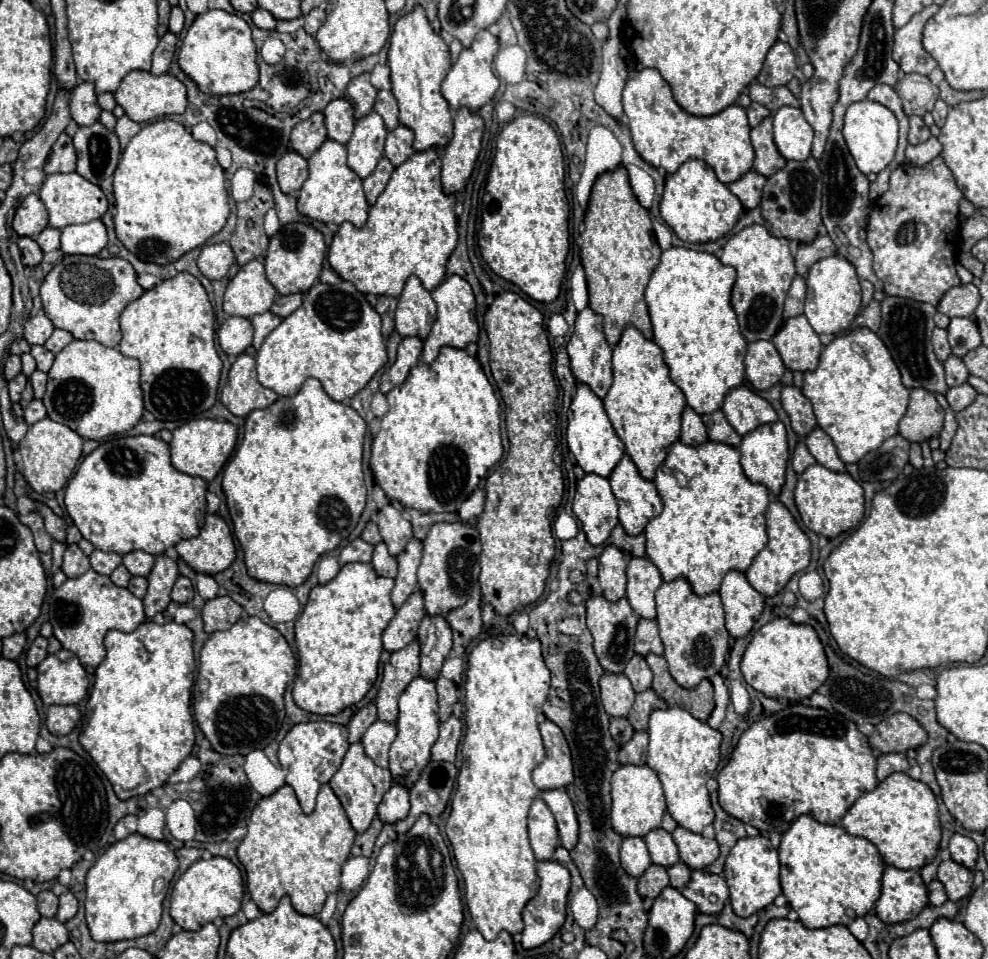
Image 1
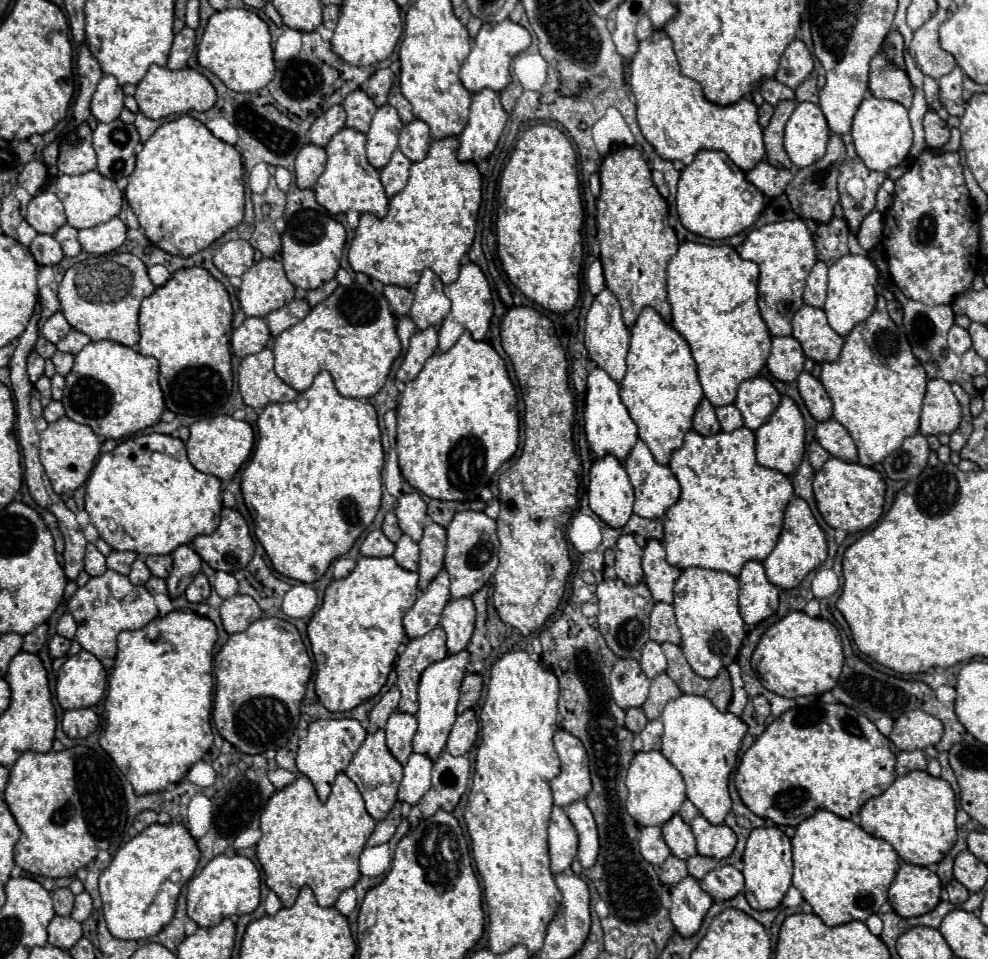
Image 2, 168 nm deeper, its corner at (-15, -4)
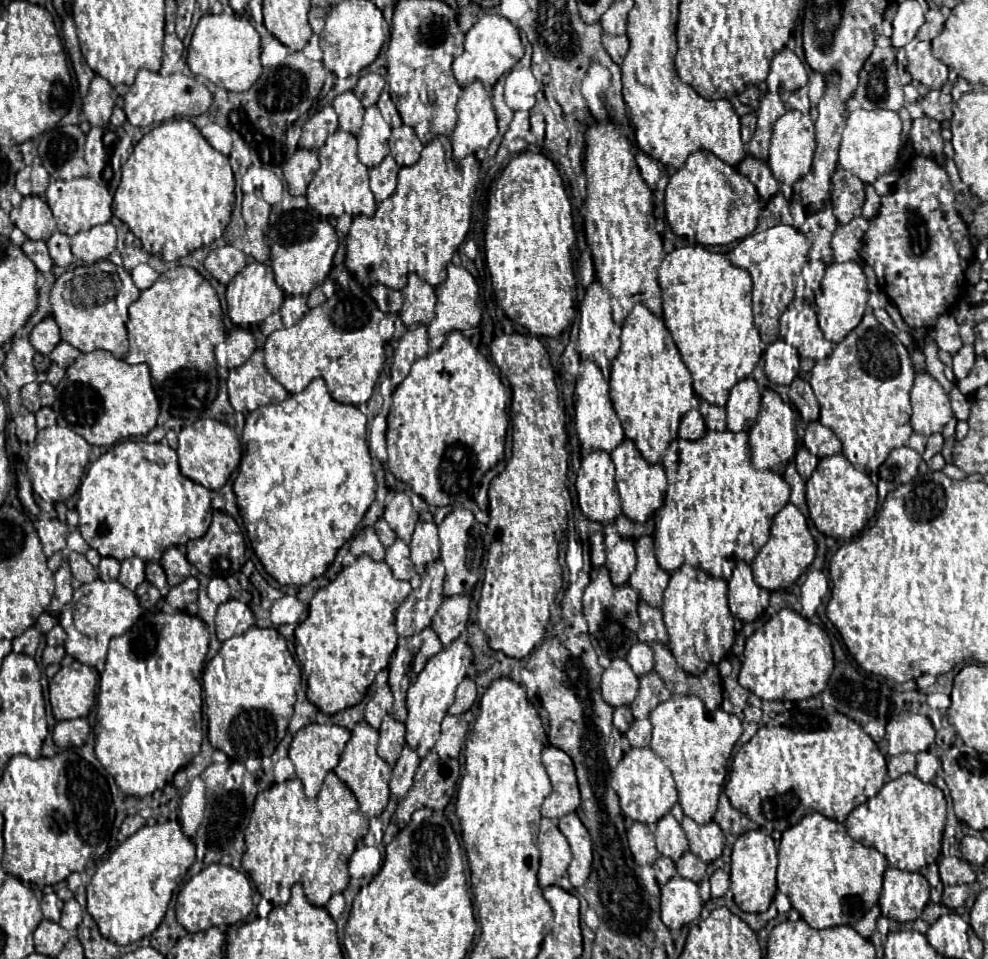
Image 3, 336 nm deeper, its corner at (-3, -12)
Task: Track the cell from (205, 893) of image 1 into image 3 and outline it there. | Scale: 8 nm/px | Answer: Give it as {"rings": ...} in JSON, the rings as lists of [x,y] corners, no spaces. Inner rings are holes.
{"rings":[[[211,863],[201,873],[191,877],[185,883],[185,887],[179,891],[177,907],[175,907],[177,921],[189,933],[205,931],[207,927],[213,925],[229,925],[239,917],[247,917],[251,911],[253,911],[253,903],[251,903],[251,887],[247,877],[241,871],[221,863]],[[225,915],[231,915],[231,919],[225,919]]]}

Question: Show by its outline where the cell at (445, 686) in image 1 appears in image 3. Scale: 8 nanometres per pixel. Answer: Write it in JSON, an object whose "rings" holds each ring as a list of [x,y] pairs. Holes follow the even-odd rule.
{"rings":[[[465,679],[465,681],[461,681],[461,683],[459,683],[459,687],[457,687],[457,697],[455,697],[455,703],[449,707],[449,713],[459,715],[459,713],[467,711],[467,709],[473,705],[475,697],[477,697],[475,681],[473,681],[473,679]]]}

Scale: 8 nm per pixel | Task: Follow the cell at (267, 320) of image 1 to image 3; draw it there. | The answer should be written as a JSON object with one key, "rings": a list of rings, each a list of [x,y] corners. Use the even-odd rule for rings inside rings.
{"rings":[[[285,295],[283,305],[279,309],[279,313],[283,317],[283,325],[285,327],[295,325],[305,315],[307,309],[309,309],[307,307],[307,297],[303,297],[303,295]]]}

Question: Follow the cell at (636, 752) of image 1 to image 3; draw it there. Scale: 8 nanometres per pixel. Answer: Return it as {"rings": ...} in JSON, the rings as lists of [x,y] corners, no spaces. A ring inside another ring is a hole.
{"rings":[[[635,719],[625,733],[633,747],[649,747],[651,743],[651,721],[649,719]]]}

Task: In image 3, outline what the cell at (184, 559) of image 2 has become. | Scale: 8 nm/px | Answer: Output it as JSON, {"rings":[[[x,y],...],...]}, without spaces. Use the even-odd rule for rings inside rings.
{"rings":[[[171,547],[171,549],[167,549],[167,551],[163,553],[161,565],[163,565],[165,573],[167,573],[169,587],[179,585],[183,579],[187,579],[187,577],[191,575],[191,565],[189,565],[189,561],[187,561],[185,555],[183,555],[179,549],[175,549],[175,547]]]}

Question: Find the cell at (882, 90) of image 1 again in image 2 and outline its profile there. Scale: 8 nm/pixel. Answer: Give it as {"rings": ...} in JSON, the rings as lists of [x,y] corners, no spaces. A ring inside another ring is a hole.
{"rings":[[[877,55],[871,63],[869,89],[879,99],[891,99],[891,101],[903,103],[903,107],[907,107],[907,109],[911,107],[913,91],[911,91],[911,83],[907,79],[907,73],[891,67],[883,59],[883,55]]]}

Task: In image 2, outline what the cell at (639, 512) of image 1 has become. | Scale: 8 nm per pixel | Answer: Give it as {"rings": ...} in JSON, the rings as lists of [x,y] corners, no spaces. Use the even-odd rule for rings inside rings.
{"rings":[[[641,439],[633,447],[633,451],[631,451],[629,459],[623,463],[623,467],[631,479],[633,489],[635,489],[635,515],[645,517],[645,519],[659,519],[665,515],[667,507],[677,503],[677,499],[681,495],[681,487],[679,487],[675,475],[671,473],[671,469],[667,465],[655,463],[651,451],[647,449],[647,445]]]}

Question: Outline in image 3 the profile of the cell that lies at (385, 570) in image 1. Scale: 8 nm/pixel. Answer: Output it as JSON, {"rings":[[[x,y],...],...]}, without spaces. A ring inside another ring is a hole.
{"rings":[[[397,539],[385,555],[385,563],[391,567],[393,575],[397,579],[407,579],[411,581],[415,577],[415,567],[411,563],[411,555],[409,555],[409,545],[403,539]]]}

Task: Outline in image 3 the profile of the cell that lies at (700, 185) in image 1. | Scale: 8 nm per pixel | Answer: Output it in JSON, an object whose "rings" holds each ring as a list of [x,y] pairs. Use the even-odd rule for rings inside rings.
{"rings":[[[693,151],[685,165],[677,169],[665,189],[665,218],[675,235],[695,237],[701,245],[727,245],[745,235],[753,233],[757,227],[757,217],[761,207],[757,203],[743,203],[743,195],[753,187],[753,183],[739,175],[739,169],[723,163],[711,151]]]}

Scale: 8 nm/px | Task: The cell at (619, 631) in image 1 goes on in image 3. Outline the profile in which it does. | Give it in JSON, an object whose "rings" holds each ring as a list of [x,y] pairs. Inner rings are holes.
{"rings":[[[603,567],[597,571],[595,577],[591,577],[589,585],[583,589],[583,615],[589,625],[589,639],[595,647],[597,655],[613,657],[625,657],[629,647],[637,641],[637,605],[639,605],[639,593],[629,585],[615,587],[609,579],[609,571]]]}

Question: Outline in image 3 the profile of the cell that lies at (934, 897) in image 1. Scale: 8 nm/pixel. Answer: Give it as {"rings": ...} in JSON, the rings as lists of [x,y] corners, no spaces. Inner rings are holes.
{"rings":[[[965,883],[945,887],[945,893],[943,893],[943,905],[949,907],[949,909],[959,909],[959,907],[965,903],[967,895],[969,895],[969,885],[965,885]]]}

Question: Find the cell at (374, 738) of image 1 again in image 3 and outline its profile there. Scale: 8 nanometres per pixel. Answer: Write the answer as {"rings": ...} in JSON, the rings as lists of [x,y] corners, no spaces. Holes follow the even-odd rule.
{"rings":[[[391,715],[383,717],[381,729],[379,729],[379,745],[377,745],[377,753],[387,761],[387,763],[395,763],[395,759],[399,757],[399,753],[405,747],[405,725],[397,719],[393,719]]]}

